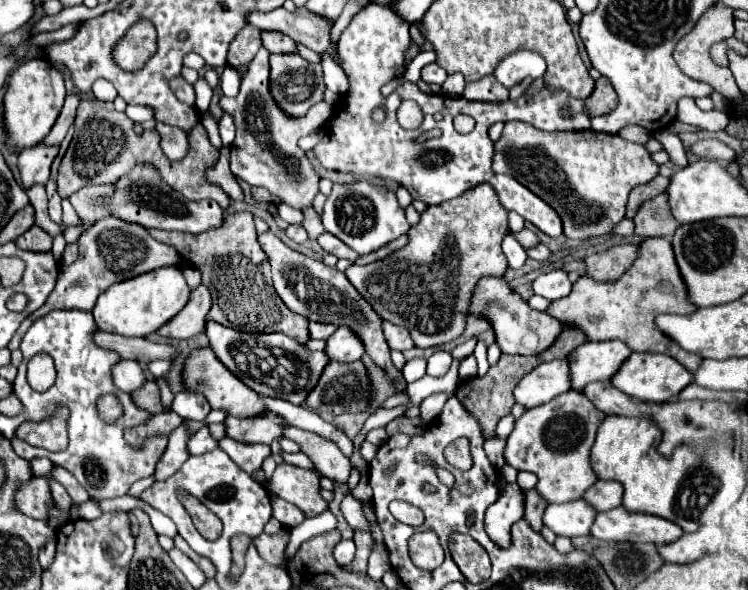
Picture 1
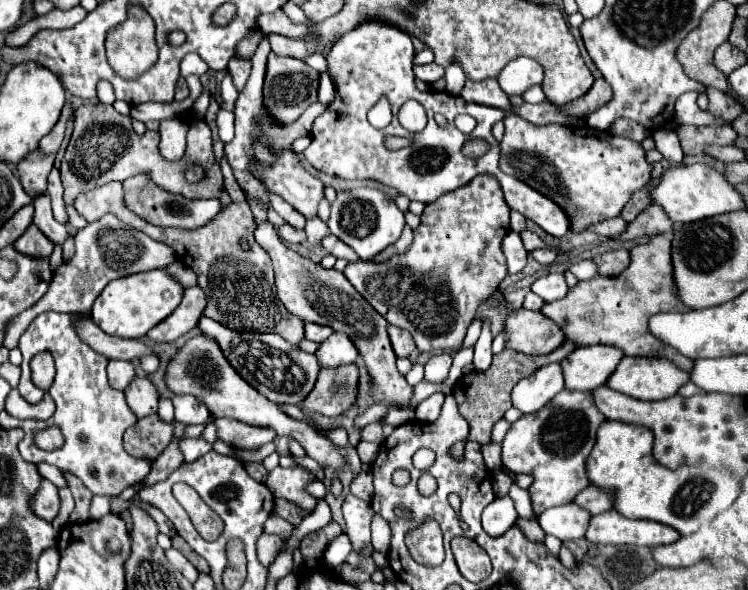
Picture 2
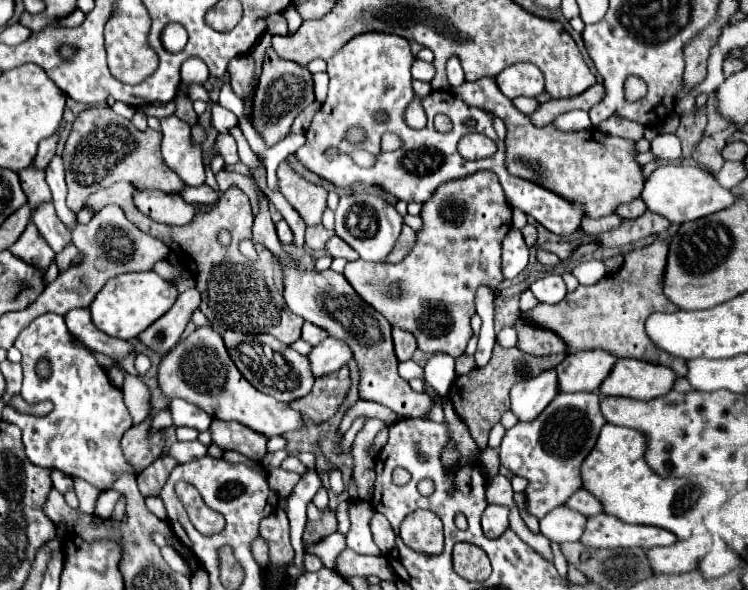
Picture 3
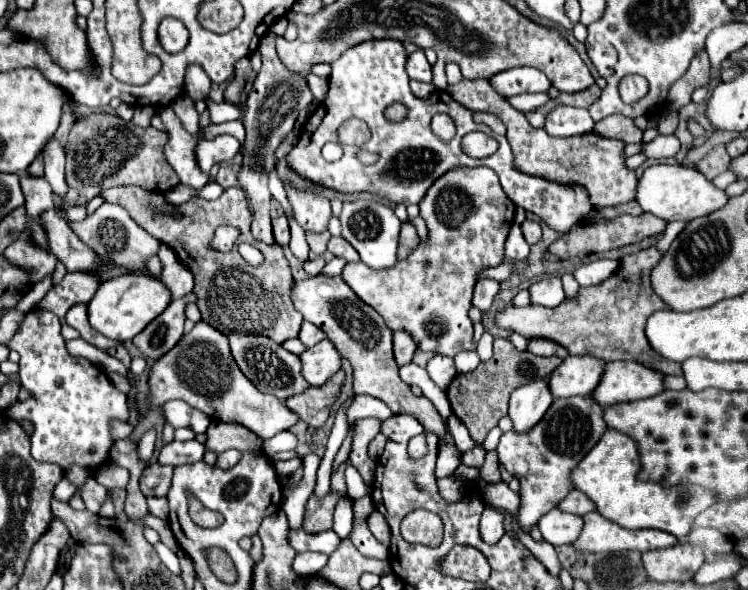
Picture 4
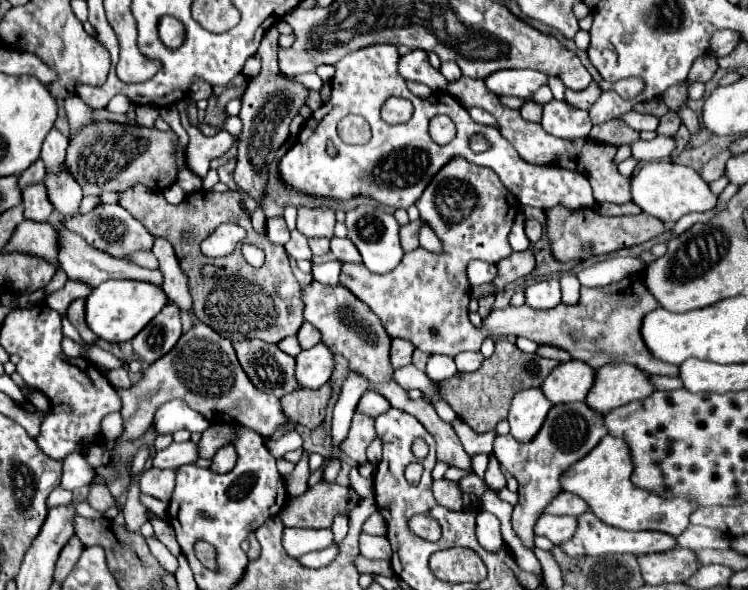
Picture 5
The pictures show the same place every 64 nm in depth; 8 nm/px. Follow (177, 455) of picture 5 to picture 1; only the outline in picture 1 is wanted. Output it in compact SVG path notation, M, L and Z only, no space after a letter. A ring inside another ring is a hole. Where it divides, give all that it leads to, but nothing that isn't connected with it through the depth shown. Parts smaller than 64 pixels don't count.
M206 426L200 428L196 434L192 434L192 436L188 438L188 454L190 454L190 456L206 454L206 452L214 450L216 446L218 446L218 444L216 444L216 440L210 436L210 432L208 432Z

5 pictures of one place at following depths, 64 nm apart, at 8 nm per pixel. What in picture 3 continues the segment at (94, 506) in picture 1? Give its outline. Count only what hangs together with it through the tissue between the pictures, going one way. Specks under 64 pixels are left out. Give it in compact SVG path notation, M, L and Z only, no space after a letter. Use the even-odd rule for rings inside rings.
M106 490L106 492L102 492L100 494L100 498L98 498L98 504L96 504L96 516L100 516L100 518L110 518L112 516L112 510L114 510L114 504L116 504L116 500L120 498L120 492L116 492L116 490Z

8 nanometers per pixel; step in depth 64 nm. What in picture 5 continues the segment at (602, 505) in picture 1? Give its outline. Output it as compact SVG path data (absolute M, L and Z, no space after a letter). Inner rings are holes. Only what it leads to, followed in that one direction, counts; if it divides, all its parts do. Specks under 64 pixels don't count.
M560 492L546 508L544 514L552 514L552 516L580 516L582 512L586 512L588 506L584 504L584 500L580 500L576 494L570 492Z

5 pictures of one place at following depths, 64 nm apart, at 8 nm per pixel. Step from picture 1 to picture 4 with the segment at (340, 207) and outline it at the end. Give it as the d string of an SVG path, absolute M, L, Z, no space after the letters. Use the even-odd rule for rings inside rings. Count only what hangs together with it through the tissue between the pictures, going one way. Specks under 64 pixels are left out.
M356 200L356 202L344 202L342 208L342 236L358 250L364 264L368 264L372 270L386 270L392 268L398 258L398 232L400 232L400 220L396 218L394 210L368 200Z

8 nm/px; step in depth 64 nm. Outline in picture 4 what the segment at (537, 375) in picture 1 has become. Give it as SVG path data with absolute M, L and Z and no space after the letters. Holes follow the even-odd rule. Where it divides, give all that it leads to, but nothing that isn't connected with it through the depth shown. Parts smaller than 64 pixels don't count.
M536 380L532 384L516 388L510 396L510 410L508 410L508 416L512 418L514 424L514 432L522 434L532 430L542 420L552 400L554 398L548 392L546 380Z

